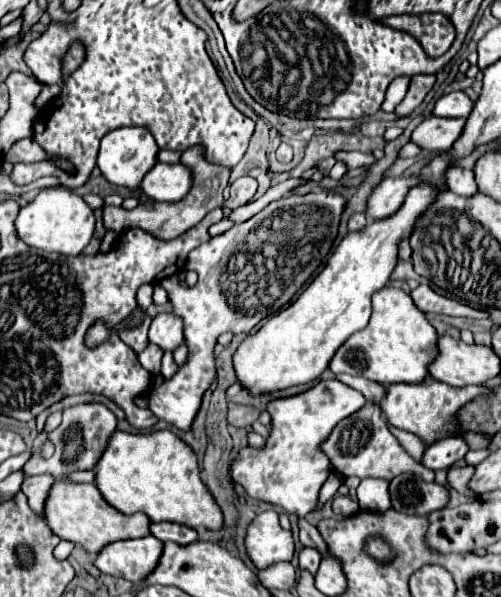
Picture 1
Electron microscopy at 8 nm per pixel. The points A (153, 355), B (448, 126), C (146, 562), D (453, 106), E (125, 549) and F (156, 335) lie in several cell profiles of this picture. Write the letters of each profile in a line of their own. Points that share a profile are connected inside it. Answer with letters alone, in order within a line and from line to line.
A
B
C E
D
F

